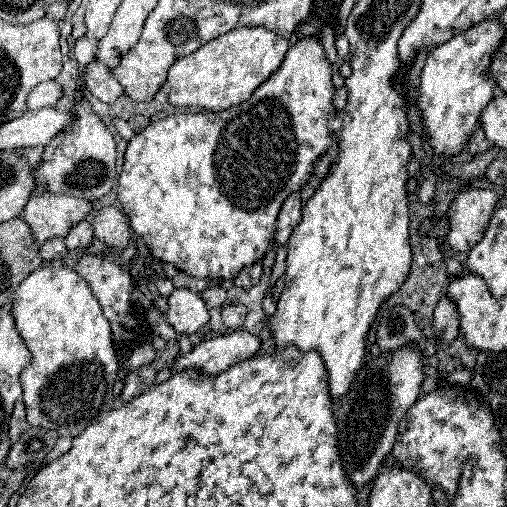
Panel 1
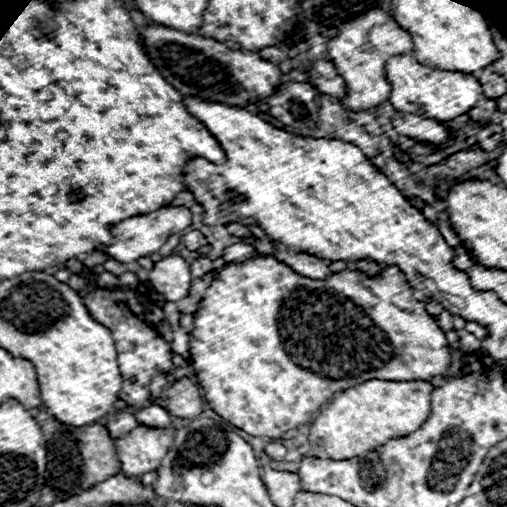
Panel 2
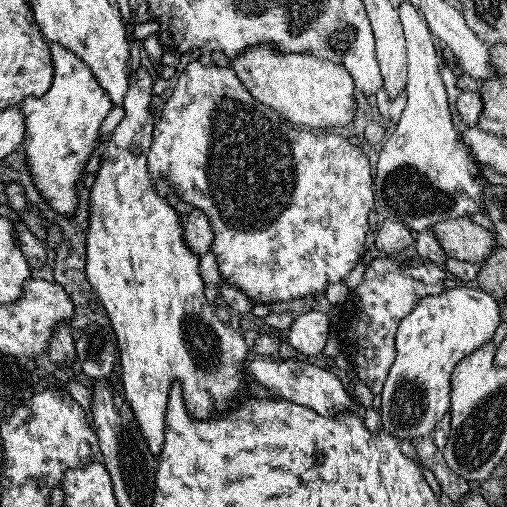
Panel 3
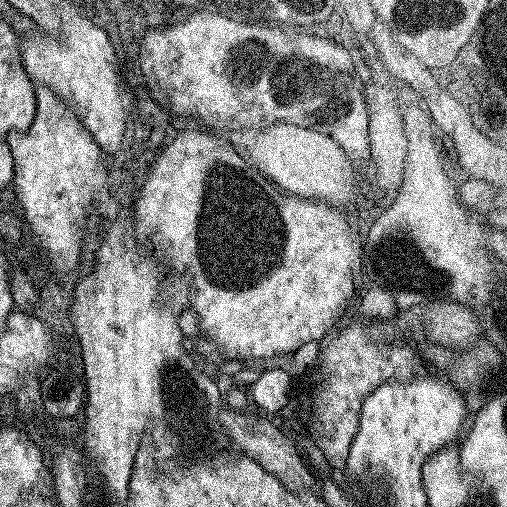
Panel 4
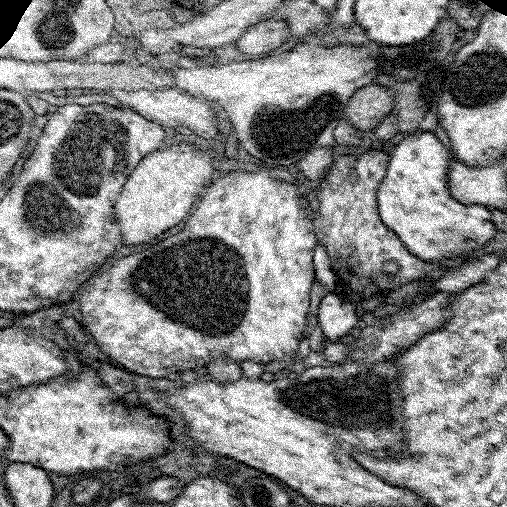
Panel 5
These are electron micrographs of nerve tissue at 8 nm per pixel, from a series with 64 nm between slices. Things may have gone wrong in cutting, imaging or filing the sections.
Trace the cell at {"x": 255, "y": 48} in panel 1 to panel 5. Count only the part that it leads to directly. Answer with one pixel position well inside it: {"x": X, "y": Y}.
{"x": 167, "y": 184}

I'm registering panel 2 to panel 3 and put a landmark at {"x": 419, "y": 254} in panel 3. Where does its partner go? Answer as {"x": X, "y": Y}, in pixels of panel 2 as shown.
{"x": 155, "y": 409}

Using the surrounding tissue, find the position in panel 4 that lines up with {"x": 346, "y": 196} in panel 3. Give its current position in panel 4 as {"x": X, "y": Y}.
{"x": 334, "y": 260}

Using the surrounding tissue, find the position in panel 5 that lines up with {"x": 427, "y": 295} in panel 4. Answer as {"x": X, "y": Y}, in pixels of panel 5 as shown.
{"x": 331, "y": 119}

